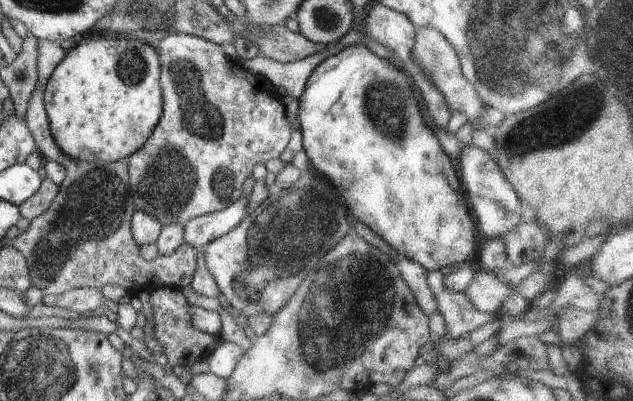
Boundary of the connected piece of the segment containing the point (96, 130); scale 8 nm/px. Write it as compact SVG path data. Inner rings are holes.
M82 35L82 41L53 69L43 102L52 139L70 159L126 160L148 141L162 115L156 45L112 35Z

